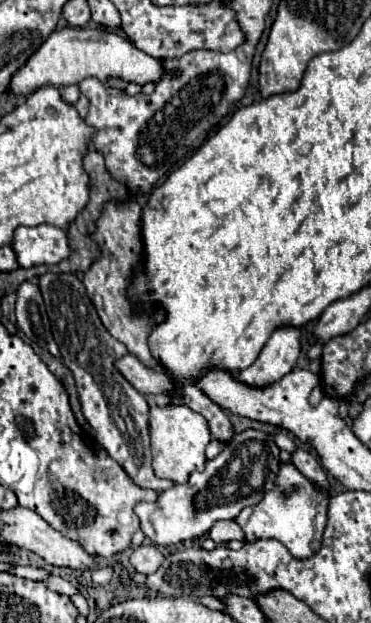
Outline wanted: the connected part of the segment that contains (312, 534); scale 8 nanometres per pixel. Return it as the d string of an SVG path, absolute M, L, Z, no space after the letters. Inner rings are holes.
M280 464L276 474L276 488L266 492L258 504L244 508L244 512L236 516L236 522L244 530L246 540L274 538L280 540L294 558L308 558L320 548L328 502L330 496L322 492L322 488L318 488L314 482L310 482L304 474L300 474L294 464Z

